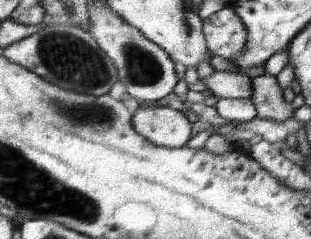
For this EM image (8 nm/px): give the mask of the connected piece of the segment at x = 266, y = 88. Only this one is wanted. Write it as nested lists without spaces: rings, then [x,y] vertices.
[[[263,74],[253,80],[251,101],[256,107],[256,117],[285,121],[293,118],[295,106],[283,98],[283,91],[277,82],[277,76]]]

